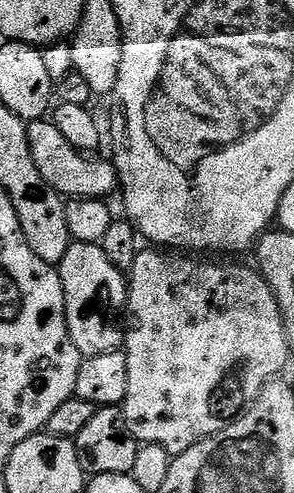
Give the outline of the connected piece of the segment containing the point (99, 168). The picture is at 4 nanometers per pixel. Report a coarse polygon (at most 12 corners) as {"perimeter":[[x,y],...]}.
{"perimeter":[[55,120],[27,122],[30,155],[65,199],[111,198],[116,167],[74,148]]}

